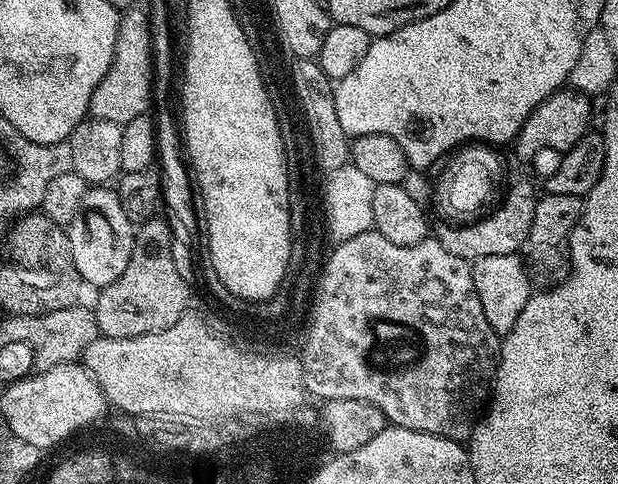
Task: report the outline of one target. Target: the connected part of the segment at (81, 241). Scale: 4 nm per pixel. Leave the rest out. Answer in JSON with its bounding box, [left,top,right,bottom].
[66,188,134,288]

